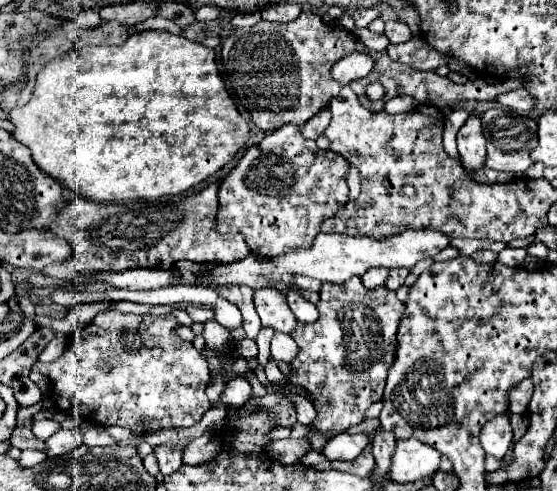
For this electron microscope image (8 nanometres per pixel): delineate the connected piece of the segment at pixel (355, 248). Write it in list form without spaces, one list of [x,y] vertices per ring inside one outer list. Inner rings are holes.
[[[405,229],[403,233],[391,235],[387,239],[373,239],[373,237],[341,237],[339,233],[319,233],[317,241],[311,249],[297,249],[297,253],[287,253],[285,257],[277,259],[265,259],[257,257],[255,253],[247,255],[241,261],[227,263],[221,267],[215,267],[209,275],[205,275],[203,285],[213,287],[215,283],[221,285],[249,285],[251,289],[271,287],[275,281],[291,283],[297,273],[329,281],[329,283],[345,283],[351,277],[361,277],[365,269],[369,267],[407,267],[411,269],[417,261],[435,257],[441,249],[445,249],[451,243],[449,235],[437,231],[437,229]]]

